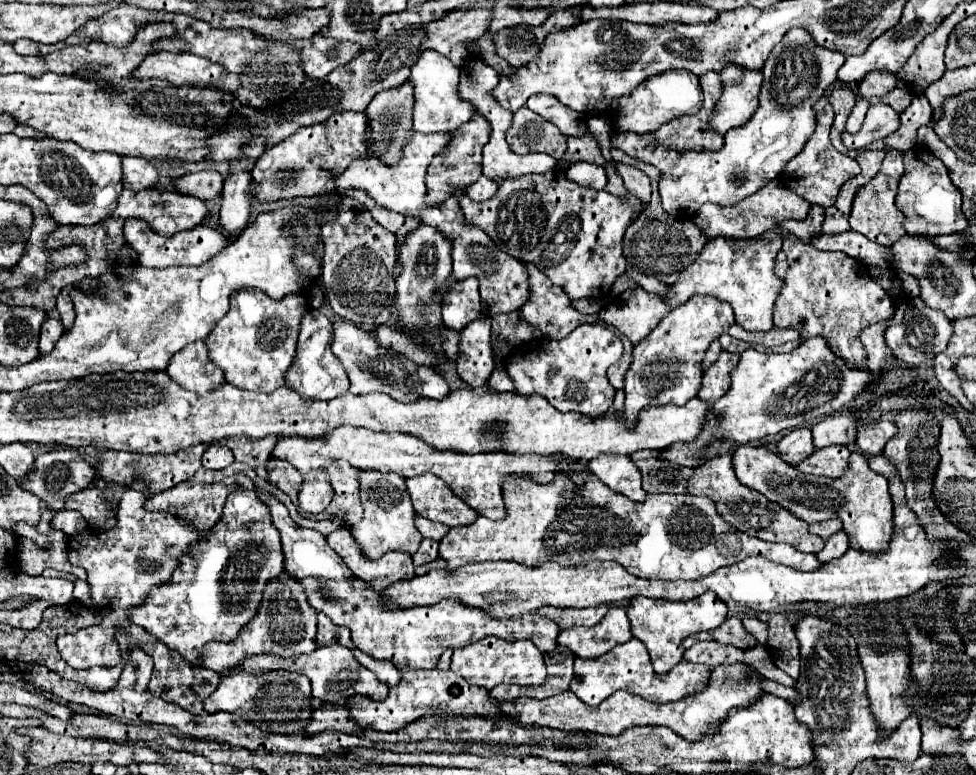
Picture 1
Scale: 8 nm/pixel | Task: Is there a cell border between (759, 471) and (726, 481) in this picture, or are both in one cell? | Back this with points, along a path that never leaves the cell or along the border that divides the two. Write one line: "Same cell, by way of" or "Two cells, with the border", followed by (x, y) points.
Two cells, with the border (733, 451), (733, 469), (738, 480), (744, 486), (760, 492), (770, 502), (779, 504), (788, 512), (793, 513), (796, 518), (809, 524), (809, 526)

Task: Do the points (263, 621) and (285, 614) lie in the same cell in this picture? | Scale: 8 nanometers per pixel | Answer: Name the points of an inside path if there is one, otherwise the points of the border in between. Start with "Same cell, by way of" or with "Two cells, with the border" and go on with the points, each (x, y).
Same cell, by way of (285, 615)

